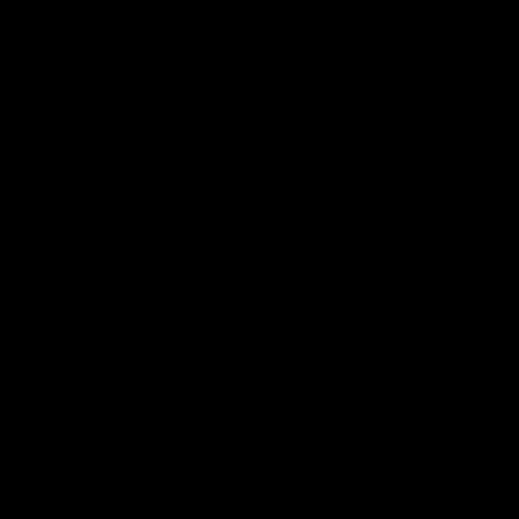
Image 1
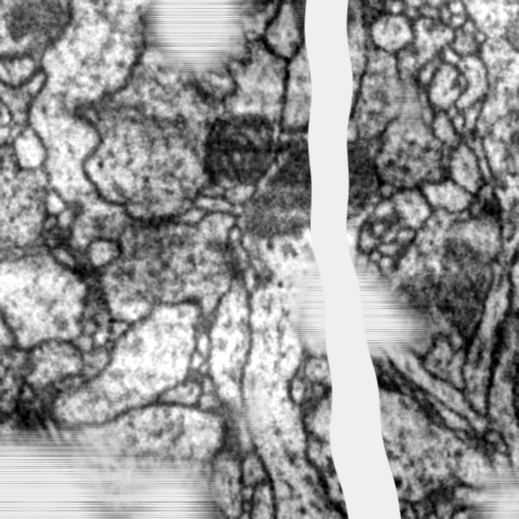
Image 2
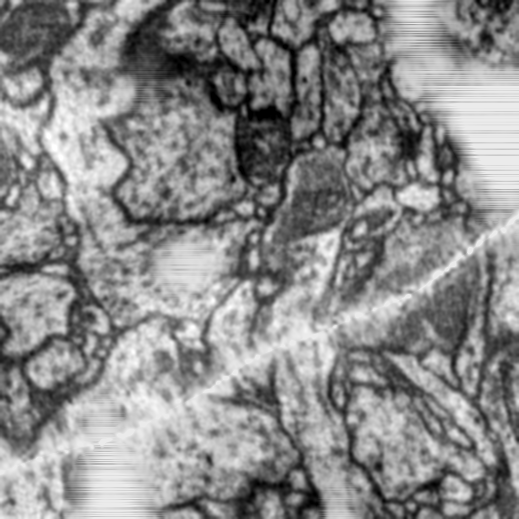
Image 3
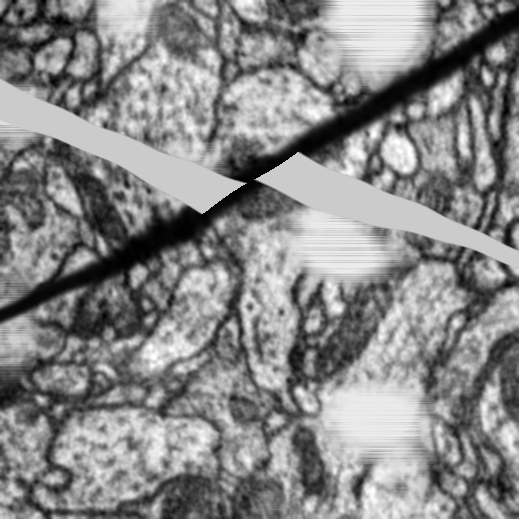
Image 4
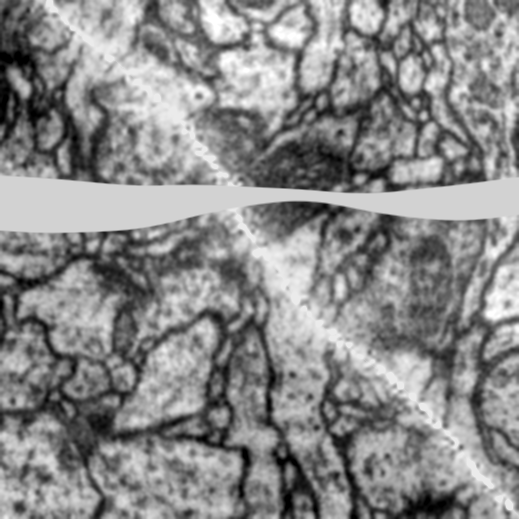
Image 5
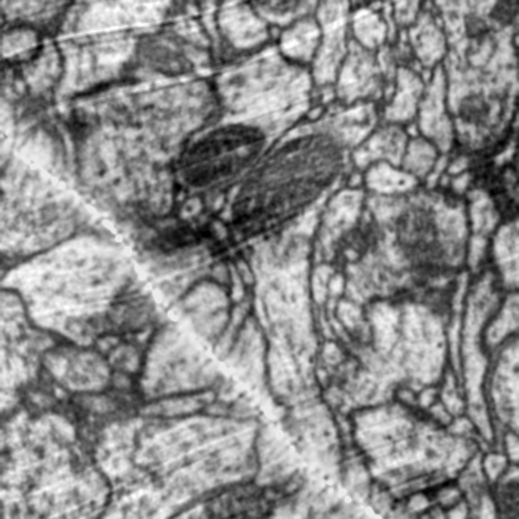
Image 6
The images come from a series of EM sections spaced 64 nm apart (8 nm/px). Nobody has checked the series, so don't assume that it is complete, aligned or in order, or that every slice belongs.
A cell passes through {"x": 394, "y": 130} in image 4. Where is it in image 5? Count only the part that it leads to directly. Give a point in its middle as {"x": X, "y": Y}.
{"x": 432, "y": 169}

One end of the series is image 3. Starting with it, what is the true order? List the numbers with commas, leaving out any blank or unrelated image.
3, 2, 5, 6, 4

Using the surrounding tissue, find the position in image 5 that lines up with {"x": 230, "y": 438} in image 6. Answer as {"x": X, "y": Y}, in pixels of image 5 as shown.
{"x": 220, "y": 472}

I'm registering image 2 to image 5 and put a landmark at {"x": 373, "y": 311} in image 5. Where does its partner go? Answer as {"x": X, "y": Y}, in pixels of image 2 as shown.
{"x": 403, "y": 290}

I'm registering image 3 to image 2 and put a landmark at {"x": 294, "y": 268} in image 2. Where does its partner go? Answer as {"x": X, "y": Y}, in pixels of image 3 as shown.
{"x": 307, "y": 278}

